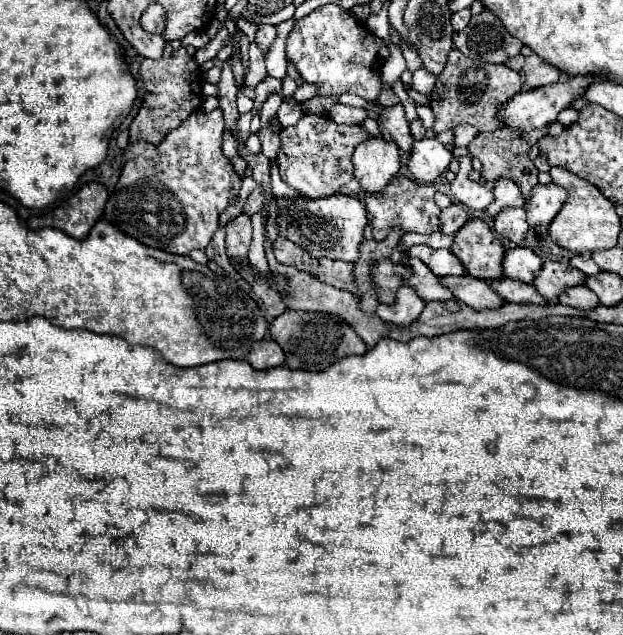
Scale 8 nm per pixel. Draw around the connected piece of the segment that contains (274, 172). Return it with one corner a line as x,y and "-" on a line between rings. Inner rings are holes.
271,162
271,186
273,186
273,196
277,196
277,198
307,198
281,180
275,162

